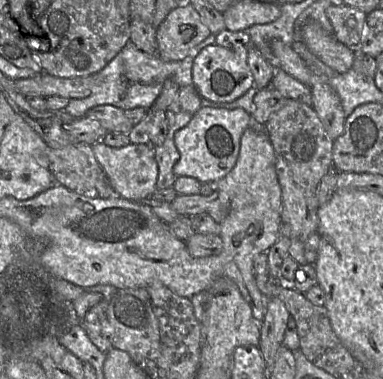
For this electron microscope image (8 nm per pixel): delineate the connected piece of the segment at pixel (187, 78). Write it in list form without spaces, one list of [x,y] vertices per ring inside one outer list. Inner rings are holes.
[[[213,34],[192,48],[185,58],[173,62],[166,62],[160,59],[157,54],[143,52],[129,40],[113,60],[101,71],[93,74],[94,87],[92,94],[80,99],[71,98],[64,110],[73,117],[78,118],[84,116],[89,109],[98,105],[113,105],[123,110],[135,107],[148,109],[160,94],[166,79],[172,78],[180,87],[193,84],[193,62],[202,49],[212,44],[216,44],[215,35]]]

